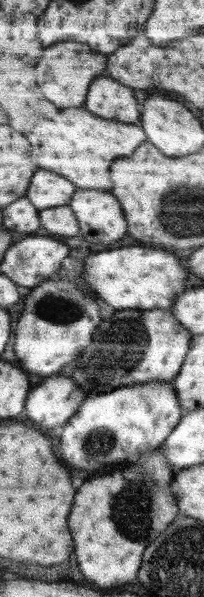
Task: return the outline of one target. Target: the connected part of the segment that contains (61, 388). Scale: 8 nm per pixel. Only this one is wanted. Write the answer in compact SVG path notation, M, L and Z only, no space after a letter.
M50 376L44 384L30 390L23 412L30 422L42 428L56 428L75 415L84 399L86 394L70 378Z

